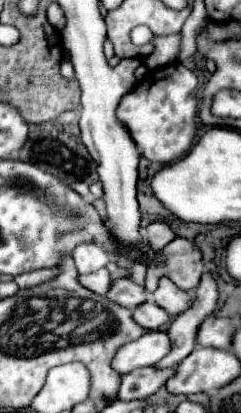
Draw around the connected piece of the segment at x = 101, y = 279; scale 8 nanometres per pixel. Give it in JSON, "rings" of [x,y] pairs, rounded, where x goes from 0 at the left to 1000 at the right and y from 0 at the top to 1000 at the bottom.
{"rings":[[[415,651],[415,656],[373,661],[373,666],[332,666],[324,676],[332,676],[332,685],[349,695],[382,700],[407,714],[440,714],[448,700],[456,700],[456,690],[465,690],[465,671],[456,671],[448,651]]]}

